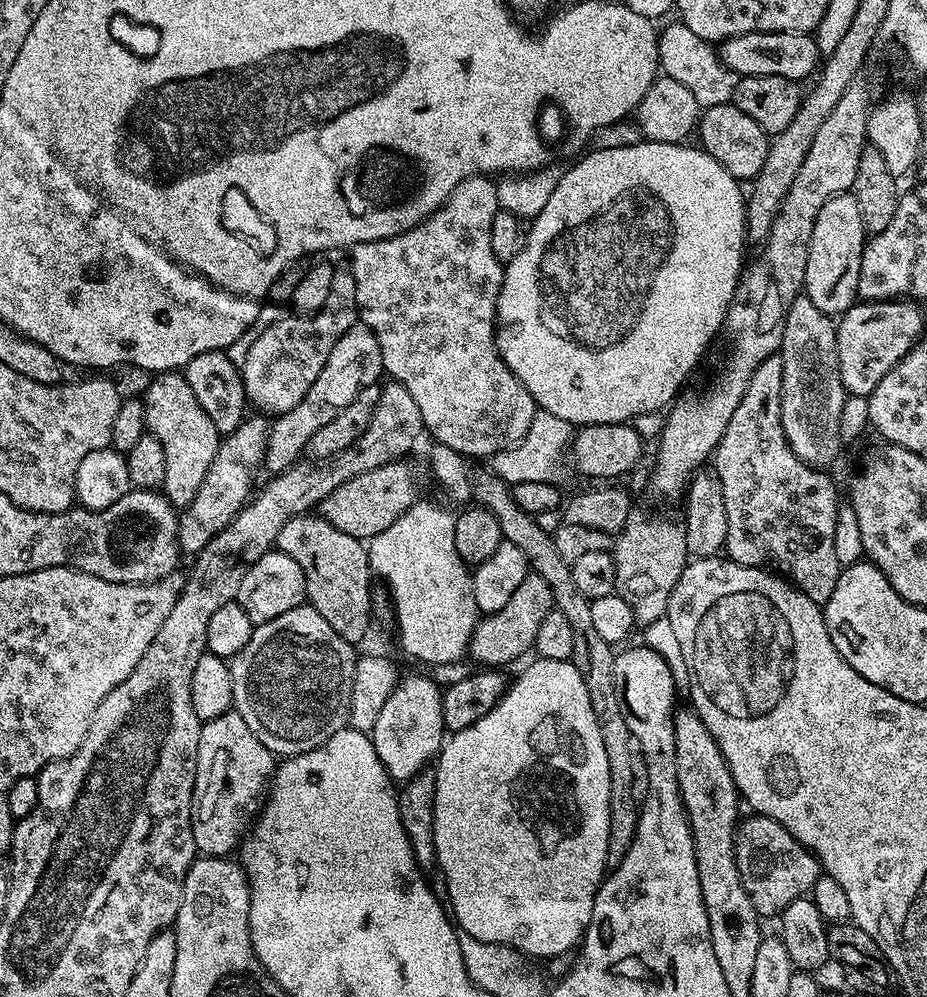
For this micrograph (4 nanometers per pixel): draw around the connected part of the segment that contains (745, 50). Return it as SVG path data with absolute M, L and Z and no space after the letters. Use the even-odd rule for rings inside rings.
M806 32L738 34L719 45L718 55L721 63L736 72L739 77L778 74L791 80L804 82L807 81L807 76L811 77L822 64L822 53L816 44L816 37Z

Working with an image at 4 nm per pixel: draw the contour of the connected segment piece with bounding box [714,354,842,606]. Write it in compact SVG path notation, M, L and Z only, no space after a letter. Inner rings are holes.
M779 354L766 358L754 370L754 378L750 378L750 386L746 386L746 394L742 394L742 402L738 402L738 410L734 410L734 418L726 426L726 434L722 434L720 445L714 453L714 467L718 478L722 482L722 498L726 498L726 526L728 527L728 542L726 545L727 559L735 564L750 566L751 568L764 568L775 570L781 577L787 578L800 591L805 592L815 604L824 605L834 594L834 586L838 582L842 571L840 556L836 553L836 488L827 475L827 471L814 468L811 464L803 464L794 454L794 450L788 445L786 434L782 430L782 358Z

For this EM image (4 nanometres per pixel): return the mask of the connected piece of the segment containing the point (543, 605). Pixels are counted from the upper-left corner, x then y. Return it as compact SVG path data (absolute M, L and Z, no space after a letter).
M534 574L522 578L518 590L514 590L510 602L506 602L502 610L487 613L483 618L477 619L467 651L470 660L472 656L473 662L476 663L473 665L496 670L504 666L500 664L508 664L519 656L527 657L533 651L538 638L538 622L542 622L542 618L546 618L546 614L551 611L553 606L550 586L546 586L546 582Z

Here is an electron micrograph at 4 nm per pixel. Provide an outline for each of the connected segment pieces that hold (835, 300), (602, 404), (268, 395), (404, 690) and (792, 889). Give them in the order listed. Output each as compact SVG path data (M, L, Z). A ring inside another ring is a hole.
M850 194L835 196L818 210L818 218L814 218L814 234L810 234L810 250L806 254L806 278L803 295L833 318L843 317L844 313L857 303L858 270L862 270L862 254L866 243L866 233L862 222L862 213L858 211L858 202Z
M641 139L638 144L630 146L618 146L617 148L597 147L597 152L585 151L583 155L575 161L576 164L569 172L565 171L560 177L558 186L554 186L554 194L550 194L550 202L542 206L542 210L531 221L528 228L528 240L522 246L520 253L513 260L507 261L504 269L504 281L500 287L500 293L496 299L496 348L500 352L500 357L506 362L506 366L530 390L534 398L537 409L554 414L554 418L562 418L567 424L573 426L583 426L585 424L626 424L635 421L635 416L644 416L647 412L656 412L659 408L667 409L669 405L677 399L680 387L684 384L684 379L696 368L696 363L704 356L704 351L708 348L708 343L715 338L724 327L724 316L728 313L730 302L736 293L736 283L740 280L740 273L746 263L744 256L744 244L746 245L746 225L744 223L744 205L746 203L745 193L740 193L741 181L735 180L731 174L715 160L715 158L703 148L693 146L688 148L687 143L667 144L666 142L654 142L653 140Z
M334 267L334 282L330 282L330 298L326 298L324 309L313 316L290 314L263 331L250 350L240 368L244 380L244 398L253 409L264 414L289 412L314 386L314 378L322 374L330 350L338 346L338 338L358 323L356 287L351 267Z
M431 675L428 676L408 676L397 679L396 688L386 698L386 706L382 706L382 711L378 713L378 722L374 722L372 731L372 745L382 762L382 766L387 770L389 776L396 782L407 782L418 773L425 771L424 764L435 761L438 753L446 739L446 729L442 722L442 695L441 685L437 684Z
M748 814L736 830L736 865L740 881L750 894L761 917L775 917L784 911L790 902L800 896L808 896L814 882L822 874L819 860L803 848L784 826L774 818ZM748 816L748 817L747 817Z

